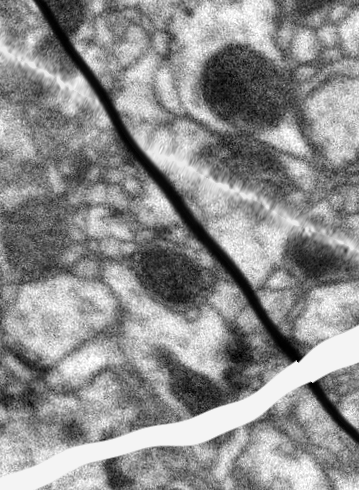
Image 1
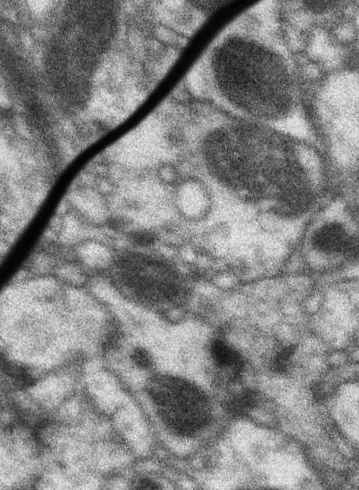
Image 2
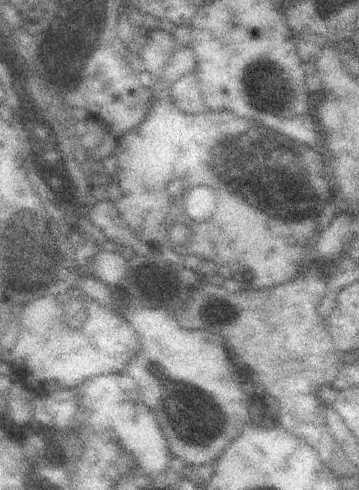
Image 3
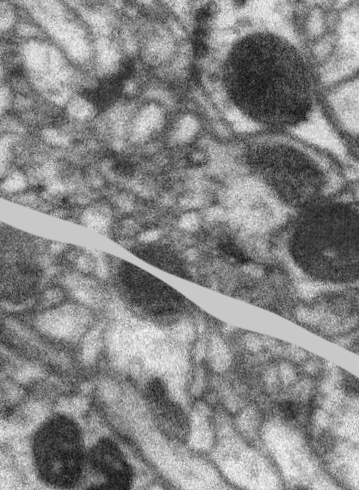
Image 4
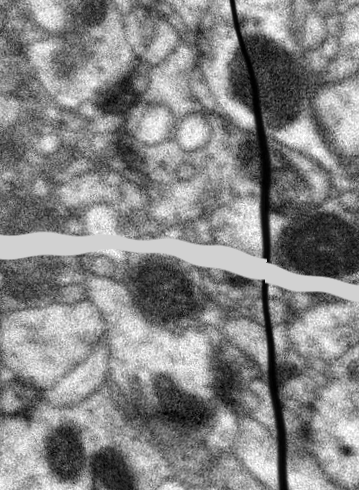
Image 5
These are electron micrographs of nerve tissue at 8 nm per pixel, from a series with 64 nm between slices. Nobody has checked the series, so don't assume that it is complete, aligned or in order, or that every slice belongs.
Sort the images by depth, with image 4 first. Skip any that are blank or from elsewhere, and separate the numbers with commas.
4, 5, 1, 2, 3

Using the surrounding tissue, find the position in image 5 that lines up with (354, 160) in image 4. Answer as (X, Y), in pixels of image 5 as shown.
(343, 169)

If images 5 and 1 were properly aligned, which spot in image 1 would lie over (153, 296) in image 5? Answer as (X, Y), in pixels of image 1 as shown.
(158, 280)

